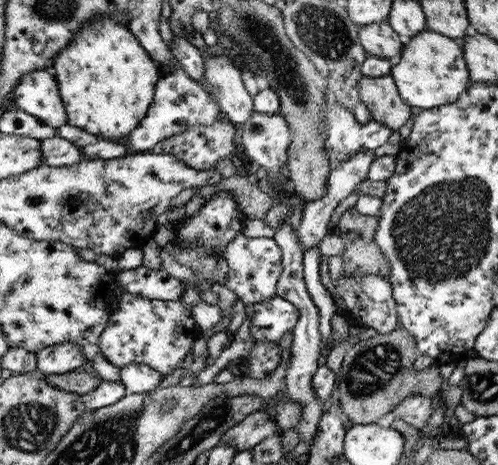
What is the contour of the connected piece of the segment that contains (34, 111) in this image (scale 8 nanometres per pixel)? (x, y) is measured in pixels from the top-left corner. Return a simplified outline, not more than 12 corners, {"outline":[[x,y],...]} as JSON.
{"outline":[[30,72],[13,103],[51,128],[68,124],[56,76]]}

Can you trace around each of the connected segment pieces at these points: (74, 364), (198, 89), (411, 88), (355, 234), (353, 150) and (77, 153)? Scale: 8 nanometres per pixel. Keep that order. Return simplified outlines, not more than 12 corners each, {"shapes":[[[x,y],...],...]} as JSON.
{"shapes":[[[66,341],[36,353],[45,375],[76,370],[86,362],[78,343]],[[178,60],[161,70],[149,114],[125,145],[150,152],[221,106]],[[426,30],[392,68],[416,108],[452,104],[472,77],[464,47]],[[350,207],[333,231],[344,273],[389,278],[379,216]],[[327,90],[327,155],[336,164],[374,151],[392,130],[354,114]],[[56,136],[41,141],[42,164],[72,166],[85,160],[77,144]]]}

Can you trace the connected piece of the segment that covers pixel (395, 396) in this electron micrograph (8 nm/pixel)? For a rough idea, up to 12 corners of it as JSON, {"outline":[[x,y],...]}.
{"outline":[[399,327],[350,346],[335,375],[344,417],[372,424],[408,395],[432,398]]}

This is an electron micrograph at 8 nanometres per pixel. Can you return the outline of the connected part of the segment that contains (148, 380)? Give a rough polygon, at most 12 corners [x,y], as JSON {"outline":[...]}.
{"outline":[[140,362],[119,368],[128,393],[159,388],[166,376]]}

